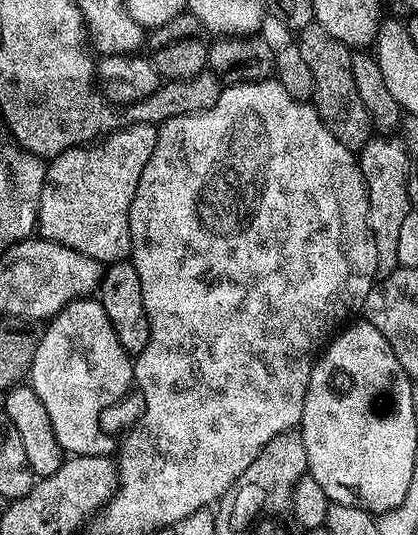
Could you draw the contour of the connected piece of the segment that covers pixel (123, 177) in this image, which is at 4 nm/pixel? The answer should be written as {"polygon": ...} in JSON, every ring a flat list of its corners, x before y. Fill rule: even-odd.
{"polygon":[[125,124,100,137,96,142,79,148,68,148,67,151,52,157,45,170,37,214,36,231,40,239,50,240,68,248,87,250,89,256,103,266,129,260,133,250,129,225,131,202,135,198,139,178,143,175,143,166,147,166,147,158,151,158,155,150,157,130,156,124]]}

